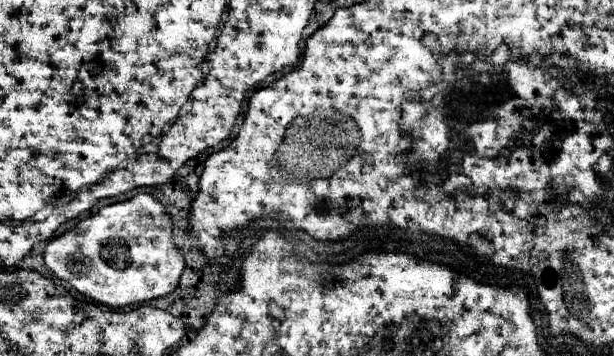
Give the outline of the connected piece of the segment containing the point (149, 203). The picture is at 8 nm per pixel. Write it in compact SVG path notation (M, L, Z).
M135 195L127 201L101 207L97 215L91 215L89 219L81 221L81 231L71 229L63 233L61 237L51 239L45 247L43 259L47 269L55 277L69 281L79 293L95 299L101 305L125 307L125 305L145 303L145 301L173 293L179 283L181 271L185 267L181 253L173 245L171 229L173 229L173 223L159 201L155 201L151 195Z

